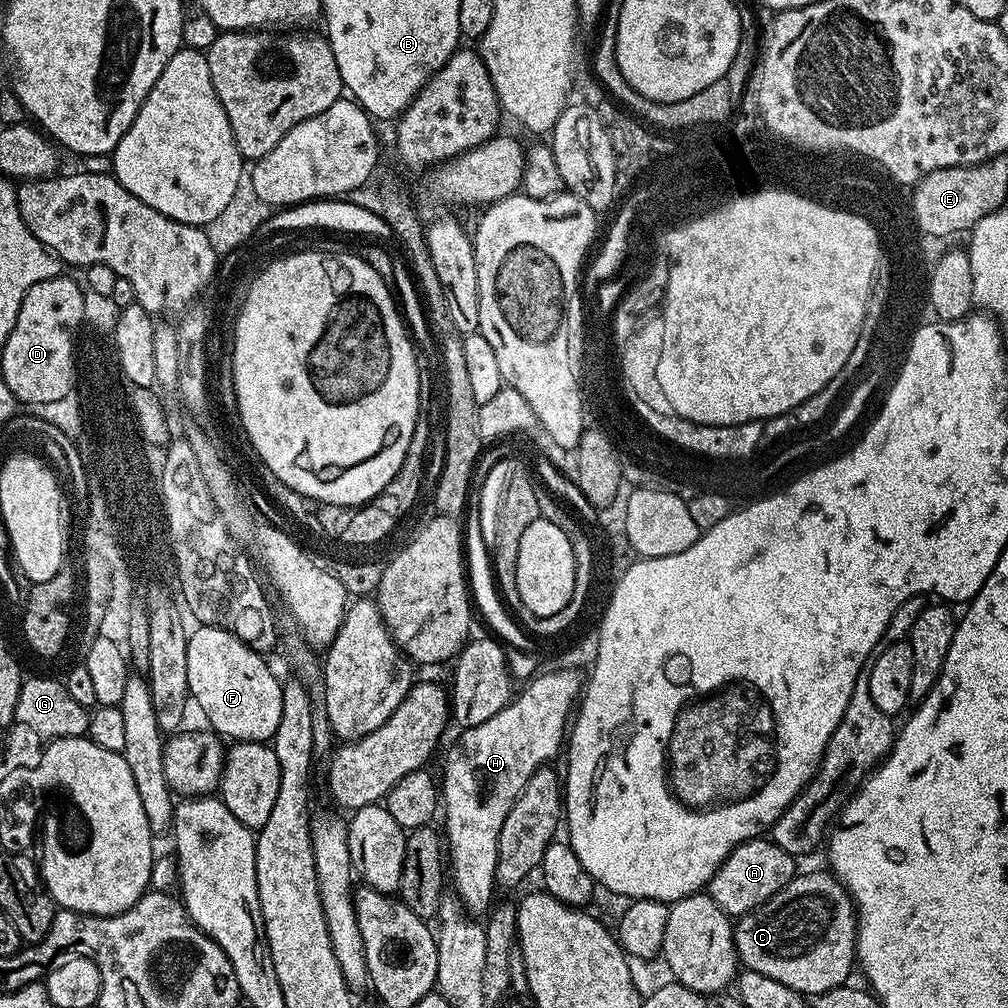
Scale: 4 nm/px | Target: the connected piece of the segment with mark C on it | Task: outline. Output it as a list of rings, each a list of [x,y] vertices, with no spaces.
[[[827,871],[824,872],[808,872],[803,876],[803,874],[797,875],[793,880],[789,882],[789,884],[782,889],[778,894],[774,894],[774,898],[770,898],[766,901],[762,906],[758,906],[754,911],[747,912],[745,916],[739,917],[735,921],[734,931],[736,933],[736,955],[738,957],[739,963],[743,965],[745,969],[749,972],[757,972],[758,974],[766,974],[766,978],[774,978],[774,982],[782,982],[782,986],[790,986],[790,990],[794,990],[795,992],[799,992],[801,996],[805,998],[815,998],[822,995],[826,991],[834,990],[836,987],[840,985],[847,985],[849,983],[850,978],[848,975],[851,974],[852,968],[854,972],[854,965],[857,963],[856,958],[856,905],[852,903],[852,895],[848,892],[846,888],[841,886],[839,880],[836,879],[835,876],[829,874]]]

